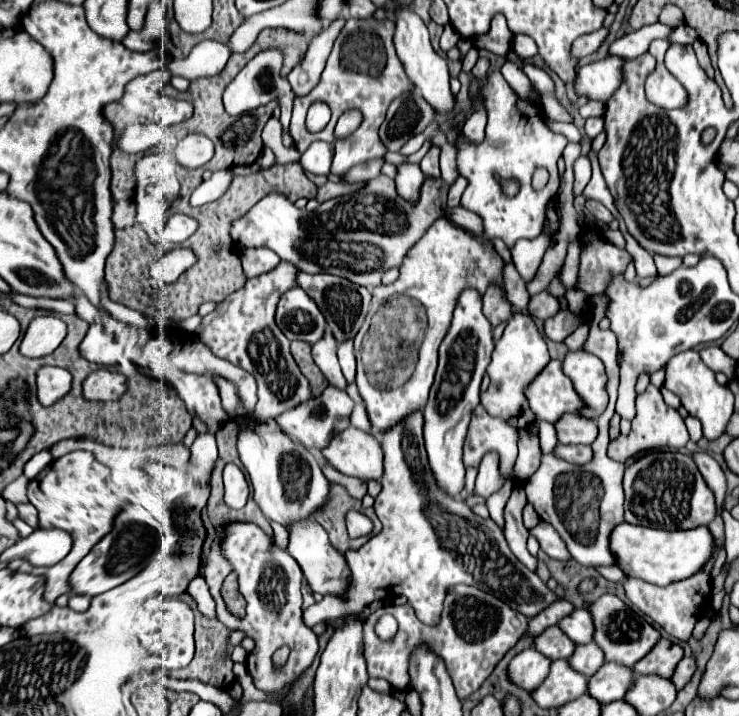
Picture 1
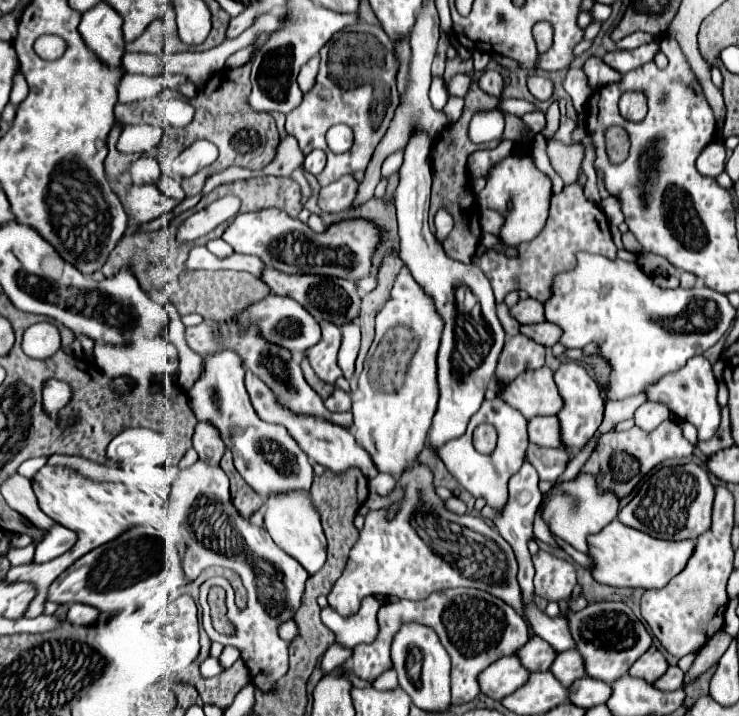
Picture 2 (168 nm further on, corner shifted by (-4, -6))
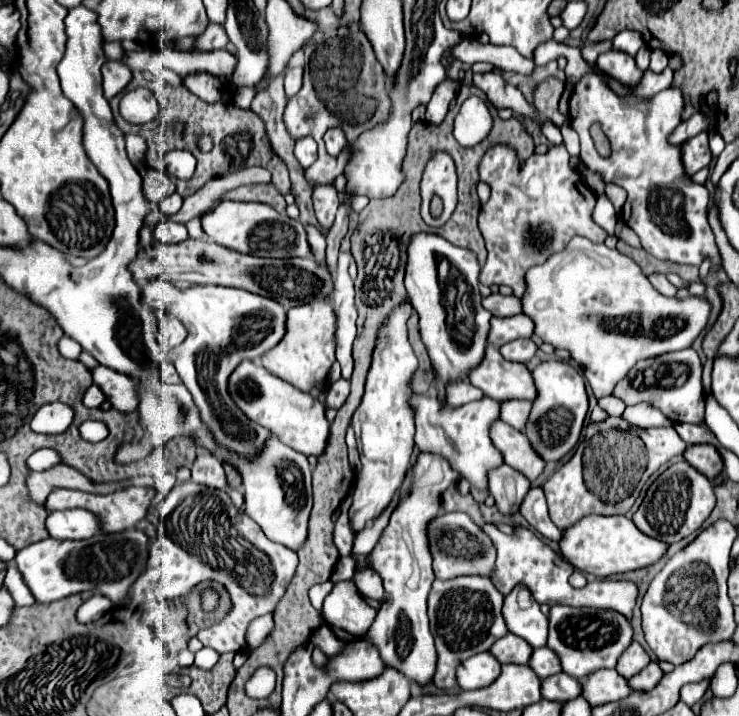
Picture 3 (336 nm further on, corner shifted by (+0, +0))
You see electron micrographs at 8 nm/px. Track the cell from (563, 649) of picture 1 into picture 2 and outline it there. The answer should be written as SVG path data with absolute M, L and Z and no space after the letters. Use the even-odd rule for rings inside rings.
M532 637L522 651L518 651L518 657L522 659L522 665L530 671L548 671L556 659L556 651L548 647L548 643L542 637Z

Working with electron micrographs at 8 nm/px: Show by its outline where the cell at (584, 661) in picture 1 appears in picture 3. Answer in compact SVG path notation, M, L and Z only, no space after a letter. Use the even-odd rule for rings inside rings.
M546 647L534 649L528 665L540 679L556 675L562 671L562 667L558 667L558 657L554 657L554 653L550 653L550 649L546 649Z

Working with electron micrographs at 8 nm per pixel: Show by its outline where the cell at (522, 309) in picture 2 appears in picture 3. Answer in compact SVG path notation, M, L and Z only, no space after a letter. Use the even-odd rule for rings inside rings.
M492 293L482 299L482 307L490 311L494 317L510 317L520 313L520 299L516 299L514 295L504 297L500 293Z

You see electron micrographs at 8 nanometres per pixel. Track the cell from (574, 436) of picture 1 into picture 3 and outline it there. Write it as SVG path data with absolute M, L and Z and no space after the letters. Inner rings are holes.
M508 399L500 403L500 419L518 431L522 431L522 425L526 425L528 411L530 411L530 401Z

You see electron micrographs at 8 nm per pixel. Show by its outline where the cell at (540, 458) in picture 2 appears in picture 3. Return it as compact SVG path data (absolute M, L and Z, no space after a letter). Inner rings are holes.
M496 419L490 425L490 439L492 445L502 453L504 463L526 475L530 481L542 473L546 463L534 453L534 449L530 449L530 441L526 441L522 431L516 431L514 427Z

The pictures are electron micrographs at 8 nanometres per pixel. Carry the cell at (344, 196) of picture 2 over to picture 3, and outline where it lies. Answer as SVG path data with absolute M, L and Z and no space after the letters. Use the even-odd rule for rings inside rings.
M320 185L318 189L314 189L312 199L314 199L314 213L316 213L320 229L330 229L338 209L336 189L332 185Z

